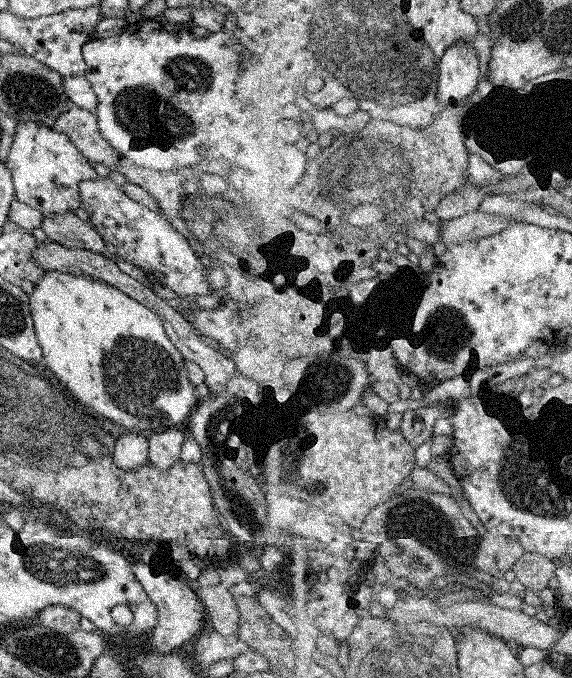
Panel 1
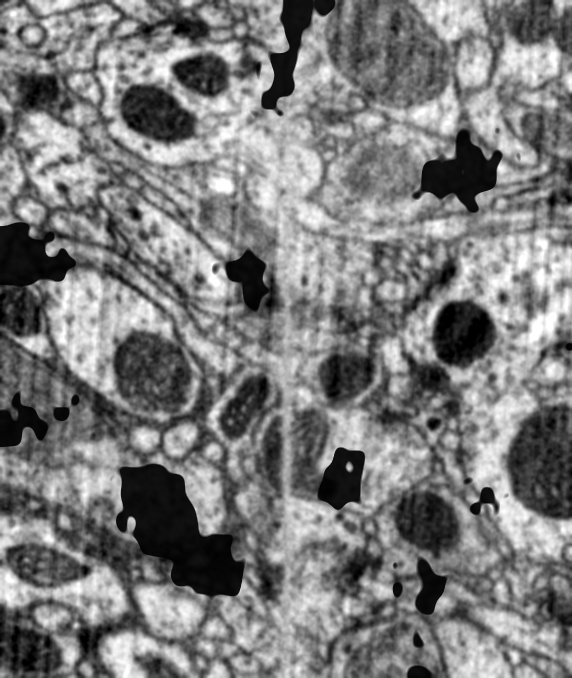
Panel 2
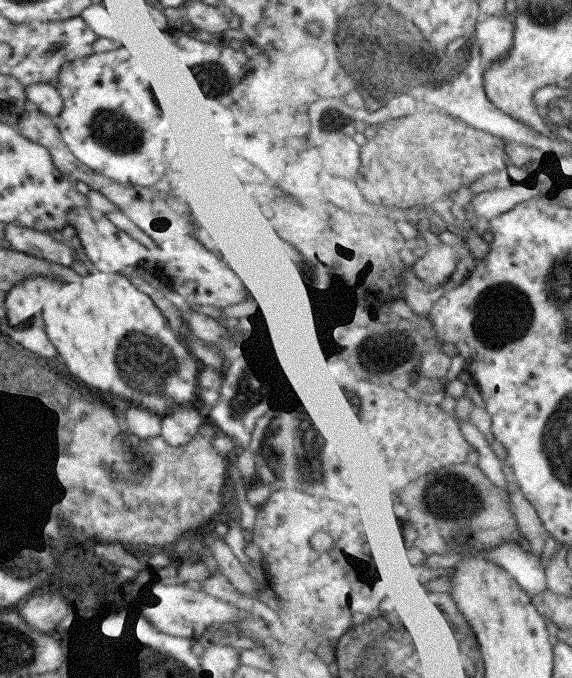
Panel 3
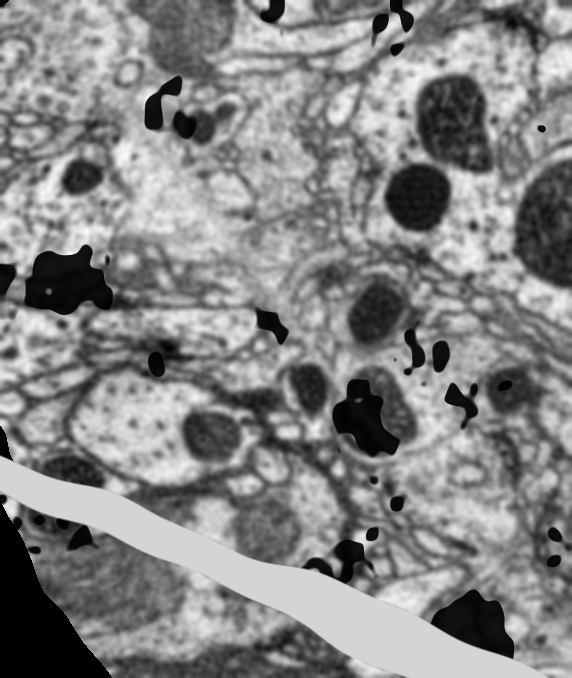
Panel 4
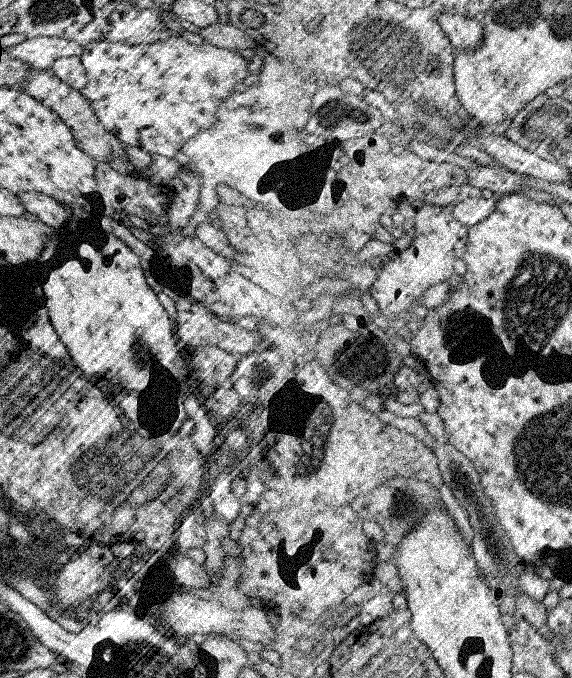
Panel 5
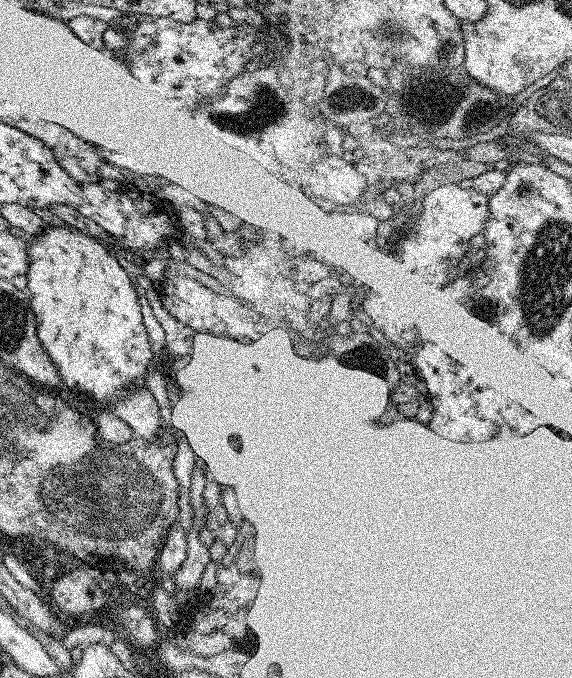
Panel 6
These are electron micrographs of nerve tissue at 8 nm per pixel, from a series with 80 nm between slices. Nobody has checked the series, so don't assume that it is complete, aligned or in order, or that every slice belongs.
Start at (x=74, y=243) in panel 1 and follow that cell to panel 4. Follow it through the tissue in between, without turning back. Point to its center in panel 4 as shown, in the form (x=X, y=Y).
(x=81, y=375)

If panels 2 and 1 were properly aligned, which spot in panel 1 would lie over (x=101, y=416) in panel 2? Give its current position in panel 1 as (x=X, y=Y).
(x=88, y=417)

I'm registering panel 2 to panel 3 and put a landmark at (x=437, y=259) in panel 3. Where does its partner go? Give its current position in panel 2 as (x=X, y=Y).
(x=402, y=278)

